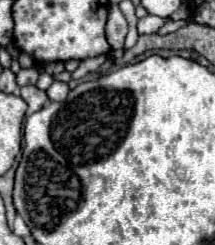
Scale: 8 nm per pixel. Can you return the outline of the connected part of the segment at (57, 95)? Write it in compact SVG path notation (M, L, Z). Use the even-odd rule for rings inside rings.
M54 81L48 91L46 91L48 99L50 101L64 101L66 95L68 95L68 83L62 83L62 81Z

